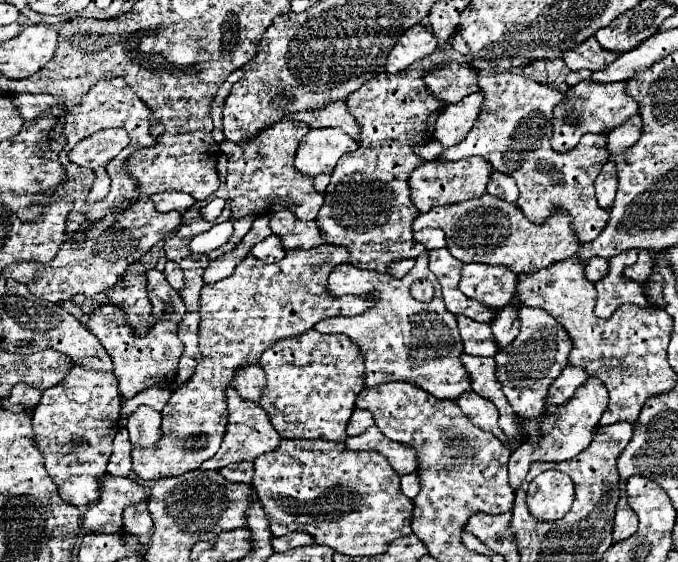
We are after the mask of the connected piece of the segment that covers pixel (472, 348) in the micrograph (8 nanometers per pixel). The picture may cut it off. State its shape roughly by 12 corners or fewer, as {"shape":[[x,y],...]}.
{"shape":[[458,316],[464,352],[492,358],[498,352],[490,324]]}

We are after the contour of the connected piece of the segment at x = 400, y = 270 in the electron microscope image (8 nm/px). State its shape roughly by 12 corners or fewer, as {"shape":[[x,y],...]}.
{"shape":[[414,258],[398,260],[390,274],[402,278],[414,266]]}

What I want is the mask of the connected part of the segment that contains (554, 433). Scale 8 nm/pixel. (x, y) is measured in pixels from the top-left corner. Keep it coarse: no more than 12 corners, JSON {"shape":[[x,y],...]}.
{"shape":[[586,380],[566,404],[548,404],[540,440],[510,456],[517,490],[534,462],[570,460],[592,442],[608,392]]}

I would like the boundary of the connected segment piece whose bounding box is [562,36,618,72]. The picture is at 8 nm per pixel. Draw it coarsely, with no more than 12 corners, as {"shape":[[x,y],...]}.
{"shape":[[584,40],[562,58],[570,70],[602,70],[618,58],[594,40]]}

